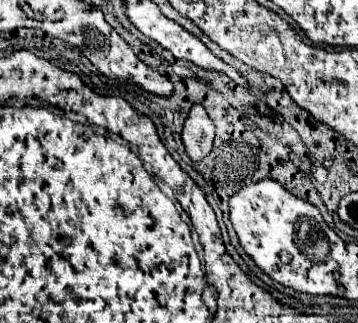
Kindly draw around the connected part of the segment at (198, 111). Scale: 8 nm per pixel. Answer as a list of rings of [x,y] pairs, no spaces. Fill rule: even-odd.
[[[193,105],[181,133],[181,141],[187,149],[187,155],[193,161],[205,159],[213,147],[213,137],[215,137],[215,125],[203,105]]]

